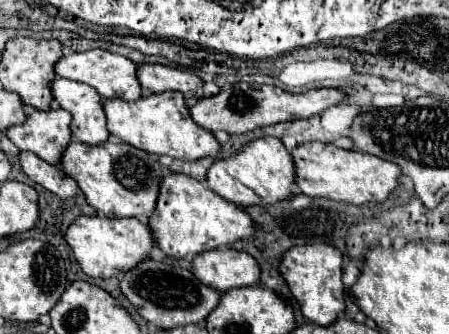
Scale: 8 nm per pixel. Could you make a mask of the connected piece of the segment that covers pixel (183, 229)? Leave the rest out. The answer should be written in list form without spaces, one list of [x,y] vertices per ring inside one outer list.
[[[174,172],[160,180],[156,212],[148,218],[148,226],[154,236],[154,246],[166,256],[192,258],[198,252],[214,250],[248,236],[248,232],[252,232],[252,218],[236,204],[220,198],[196,178]]]

